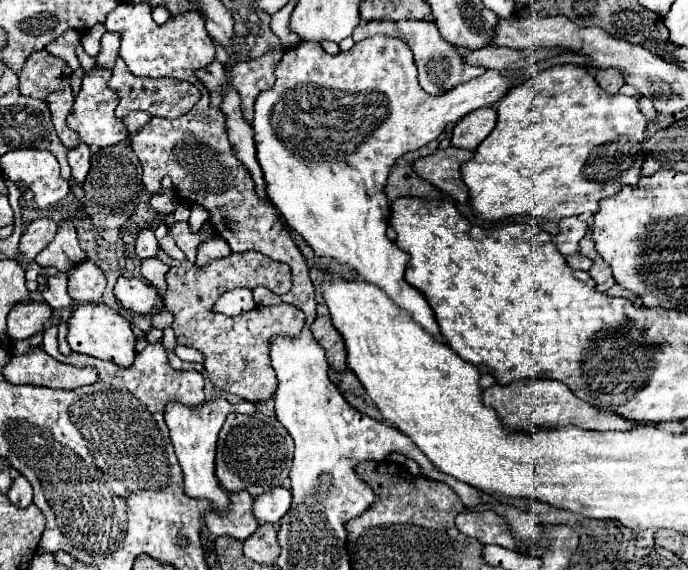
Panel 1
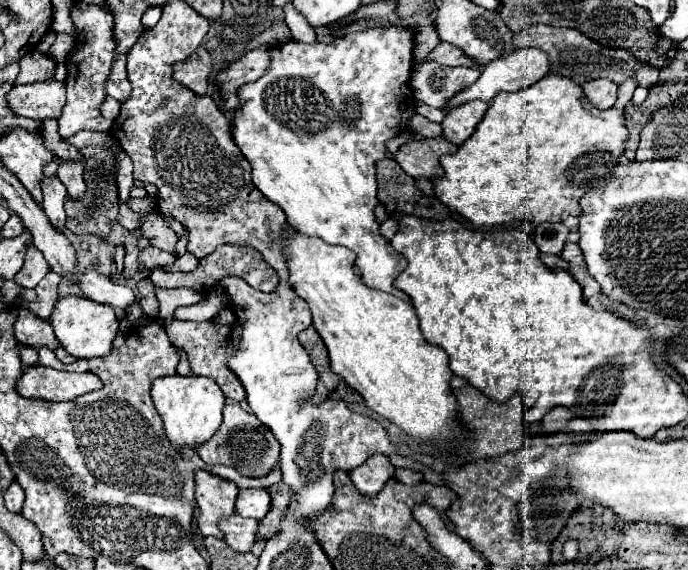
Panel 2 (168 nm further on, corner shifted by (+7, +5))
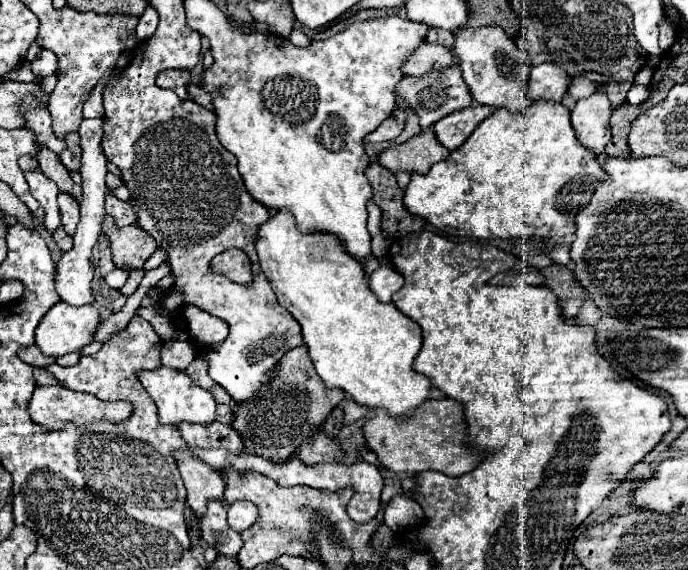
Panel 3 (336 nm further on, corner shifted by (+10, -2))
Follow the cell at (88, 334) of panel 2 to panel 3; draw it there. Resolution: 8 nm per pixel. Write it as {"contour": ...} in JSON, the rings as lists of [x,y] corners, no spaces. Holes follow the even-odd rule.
{"contour":[[[58,302],[40,320],[34,338],[36,346],[48,356],[64,356],[92,344],[92,334],[100,322],[96,306],[70,306]]]}

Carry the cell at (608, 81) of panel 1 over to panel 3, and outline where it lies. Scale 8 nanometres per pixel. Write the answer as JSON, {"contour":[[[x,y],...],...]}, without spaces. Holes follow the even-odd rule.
{"contour":[[[594,92],[590,98],[578,100],[572,110],[572,128],[576,130],[578,142],[600,156],[610,140],[610,100],[604,92]]]}

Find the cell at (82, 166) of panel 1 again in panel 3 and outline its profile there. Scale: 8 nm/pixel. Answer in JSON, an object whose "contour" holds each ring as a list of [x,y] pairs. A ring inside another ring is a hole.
{"contour":[[[58,194],[58,204],[60,204],[60,218],[62,218],[62,228],[66,230],[68,236],[74,236],[78,220],[80,220],[80,208],[78,202],[72,196]]]}

